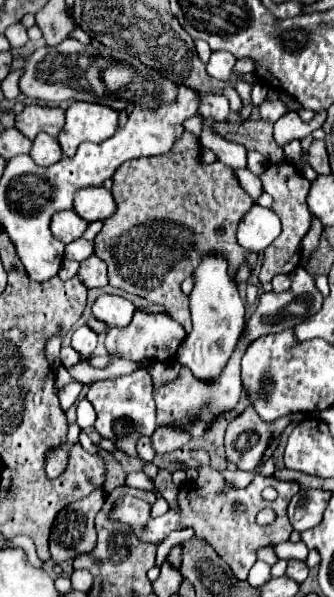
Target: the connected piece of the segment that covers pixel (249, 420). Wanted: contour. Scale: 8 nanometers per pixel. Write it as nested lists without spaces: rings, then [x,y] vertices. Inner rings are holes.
[[[248,405],[236,419],[228,423],[225,432],[225,455],[242,471],[252,471],[260,465],[264,451],[268,449],[268,439],[276,431],[284,431],[290,425],[286,419],[276,419],[276,423],[264,423],[252,405]]]

